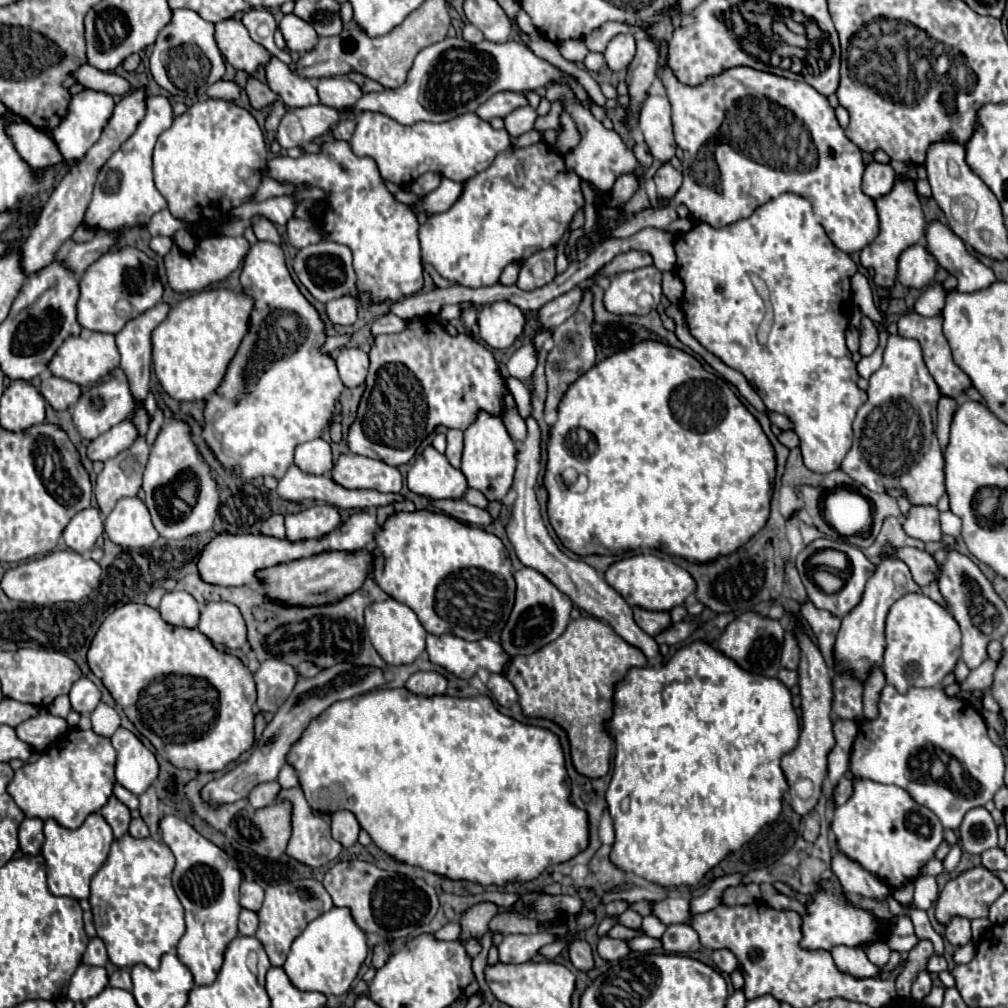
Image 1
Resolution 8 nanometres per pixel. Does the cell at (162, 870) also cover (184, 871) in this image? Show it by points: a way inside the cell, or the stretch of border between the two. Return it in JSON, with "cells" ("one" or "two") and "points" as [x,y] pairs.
{"cells":"two","points":[[161,840],[174,854],[175,867],[172,873],[172,883],[174,891],[178,899],[180,899],[182,907],[185,909],[186,932],[174,951]]}

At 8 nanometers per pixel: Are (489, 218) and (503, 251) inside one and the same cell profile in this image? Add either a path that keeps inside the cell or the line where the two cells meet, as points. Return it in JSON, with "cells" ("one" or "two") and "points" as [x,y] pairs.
{"cells":"one","points":[[495,235]]}

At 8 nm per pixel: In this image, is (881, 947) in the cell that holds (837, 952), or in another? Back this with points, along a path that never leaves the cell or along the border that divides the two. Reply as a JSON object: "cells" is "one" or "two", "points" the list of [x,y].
{"cells":"two","points":[[862,948],[868,959],[874,965],[881,968]]}

